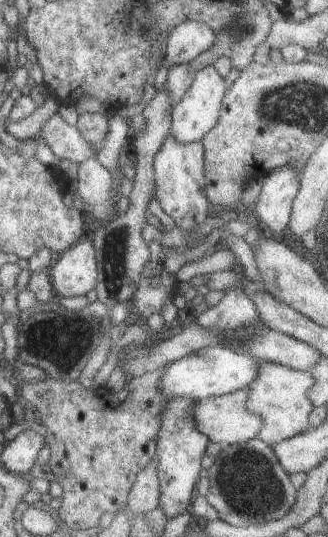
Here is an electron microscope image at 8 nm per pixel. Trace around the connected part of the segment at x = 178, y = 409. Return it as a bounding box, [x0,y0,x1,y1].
[157,398,210,519]

